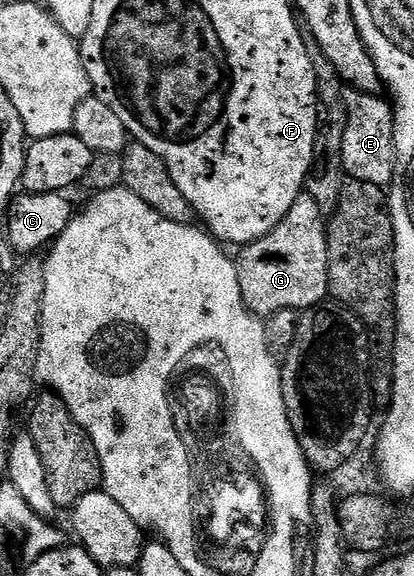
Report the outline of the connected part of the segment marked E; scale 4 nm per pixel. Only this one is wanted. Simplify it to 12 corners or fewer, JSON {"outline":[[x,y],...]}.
{"outline":[[345,95],[342,166],[351,179],[392,182],[394,108]]}

